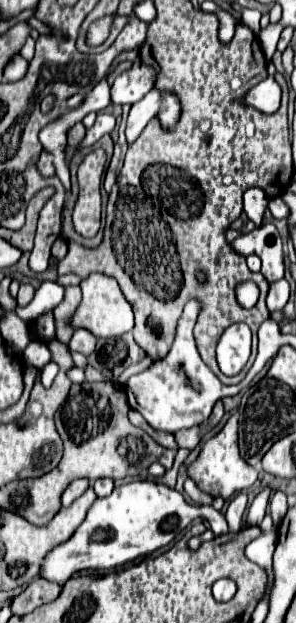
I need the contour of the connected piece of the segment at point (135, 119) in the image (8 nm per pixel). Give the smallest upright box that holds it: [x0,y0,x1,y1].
[126,90,180,142]

